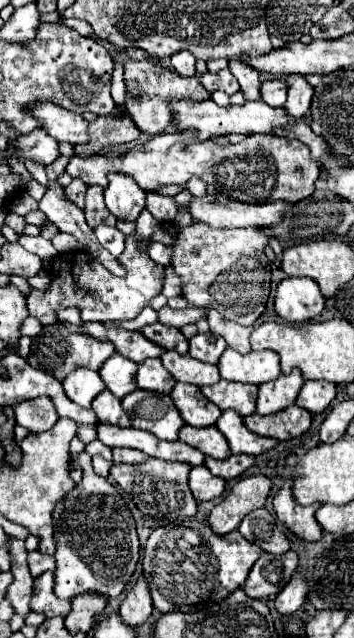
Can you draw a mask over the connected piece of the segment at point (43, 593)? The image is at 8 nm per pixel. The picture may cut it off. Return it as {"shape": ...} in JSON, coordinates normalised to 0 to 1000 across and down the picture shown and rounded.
{"shape":[[[124,897],[96,909],[85,953],[130,966],[186,966],[198,959],[198,940],[175,940],[153,931],[153,897]]]}

